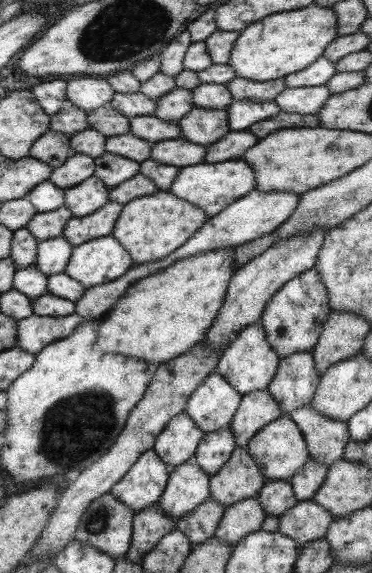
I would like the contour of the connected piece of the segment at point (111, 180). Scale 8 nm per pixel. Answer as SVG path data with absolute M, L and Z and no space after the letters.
M104 153L94 158L93 175L97 179L101 179L103 185L108 189L131 179L133 175L137 175L139 164L130 159L125 159L121 155L113 155L113 153Z

